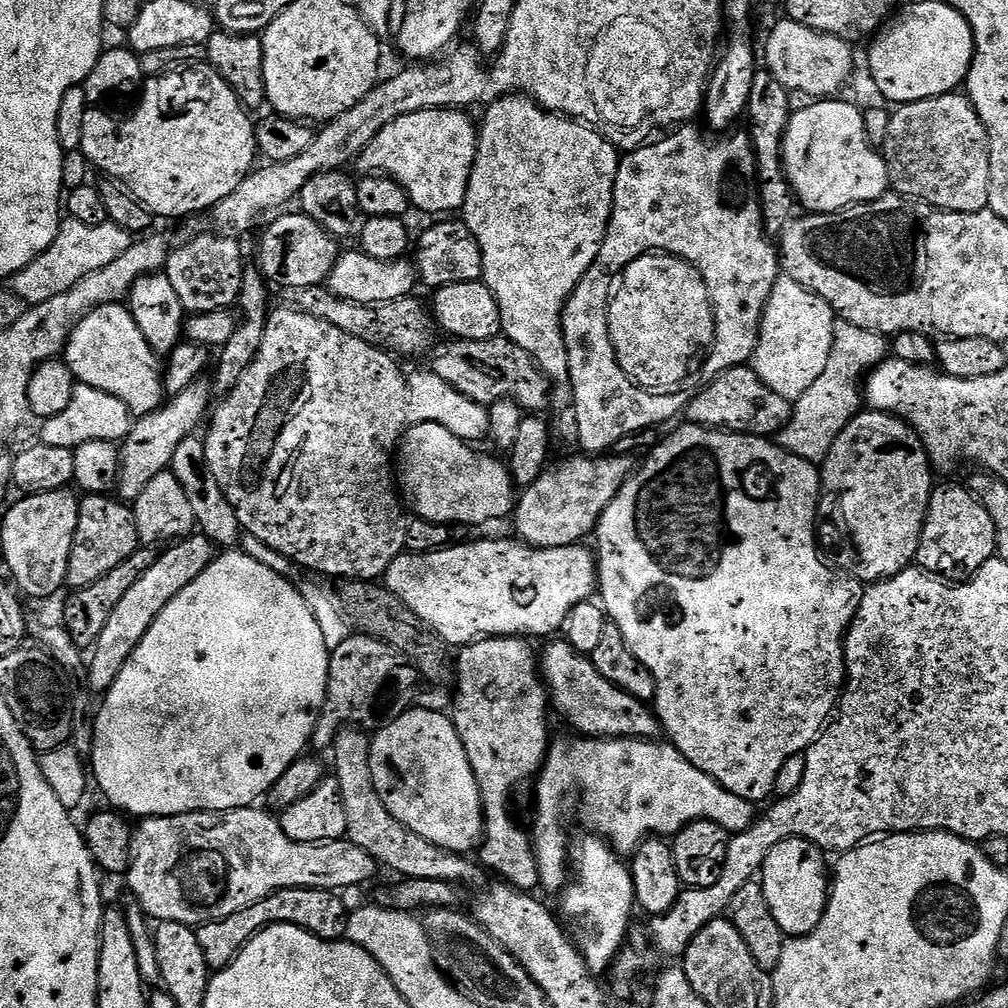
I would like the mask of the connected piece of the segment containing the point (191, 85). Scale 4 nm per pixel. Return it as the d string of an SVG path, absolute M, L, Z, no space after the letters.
M185 66L179 70L166 72L162 76L149 76L143 81L143 92L144 97L141 98L140 105L136 108L136 113L121 126L120 133L108 132L107 114L99 112L101 110L99 107L89 107L82 118L82 138L80 139L78 149L79 155L84 155L98 171L104 172L100 174L123 185L126 191L147 212L152 213L153 217L160 218L160 216L165 216L168 220L176 220L179 216L192 216L195 212L205 211L204 213L207 213L209 210L215 208L218 202L222 202L227 196L234 194L234 190L238 190L238 186L247 178L248 173L253 171L254 165L257 163L257 161L255 162L255 160L258 160L258 153L256 151L256 124L254 120L248 117L248 113L250 113L249 109L241 103L236 91L229 87L210 66Z

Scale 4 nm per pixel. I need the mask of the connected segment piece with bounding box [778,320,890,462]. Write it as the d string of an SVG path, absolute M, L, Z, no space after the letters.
M840 320L833 330L833 346L826 370L794 401L788 425L778 434L780 447L803 460L824 461L838 434L842 434L848 423L862 411L862 385L868 373L889 359L889 356L890 344L885 337Z

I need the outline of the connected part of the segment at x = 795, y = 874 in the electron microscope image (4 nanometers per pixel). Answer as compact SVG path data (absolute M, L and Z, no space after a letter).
M790 838L786 842L778 842L770 854L766 854L766 862L762 869L762 883L766 902L770 902L770 910L778 926L782 926L785 937L805 936L814 931L828 909L830 895L830 864L824 861L825 853L816 844L802 838Z

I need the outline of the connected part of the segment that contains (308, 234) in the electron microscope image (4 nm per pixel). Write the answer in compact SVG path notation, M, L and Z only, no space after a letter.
M303 214L277 215L260 240L258 271L269 285L286 288L318 288L327 281L338 259L337 241Z

